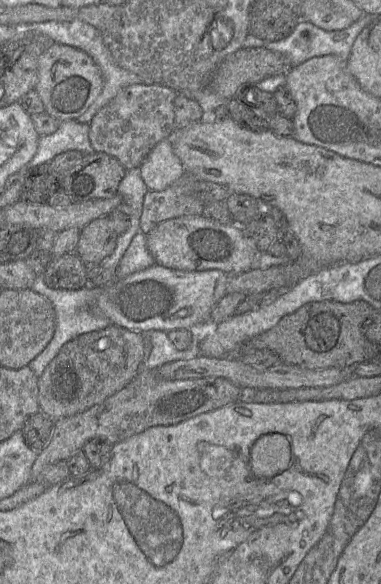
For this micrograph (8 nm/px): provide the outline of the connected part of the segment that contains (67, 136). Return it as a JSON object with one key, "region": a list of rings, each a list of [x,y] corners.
{"region":[[[77,119],[61,121],[53,134],[40,136],[37,152],[17,173],[24,176],[28,169],[49,163],[56,155],[65,151],[77,150],[84,155],[94,153],[89,139],[89,129],[88,123],[80,123]]]}

